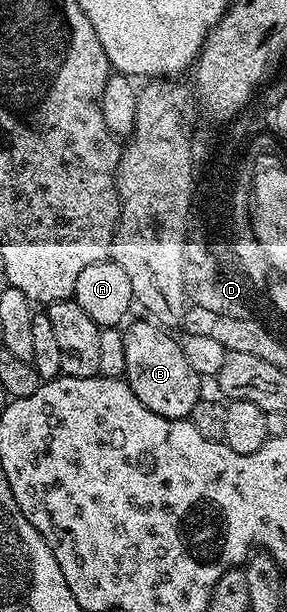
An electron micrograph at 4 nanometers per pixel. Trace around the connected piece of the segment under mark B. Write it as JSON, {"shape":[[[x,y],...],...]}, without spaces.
{"shape":[[[152,320],[136,322],[124,330],[126,340],[126,372],[124,378],[128,387],[158,416],[187,419],[191,415],[196,401],[202,397],[200,375],[190,368],[186,361],[183,345],[171,338],[165,327]]]}

